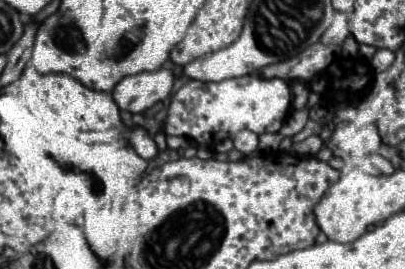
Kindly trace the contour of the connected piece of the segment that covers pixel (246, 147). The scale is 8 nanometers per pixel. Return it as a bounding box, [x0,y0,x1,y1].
[233,131,259,155]

